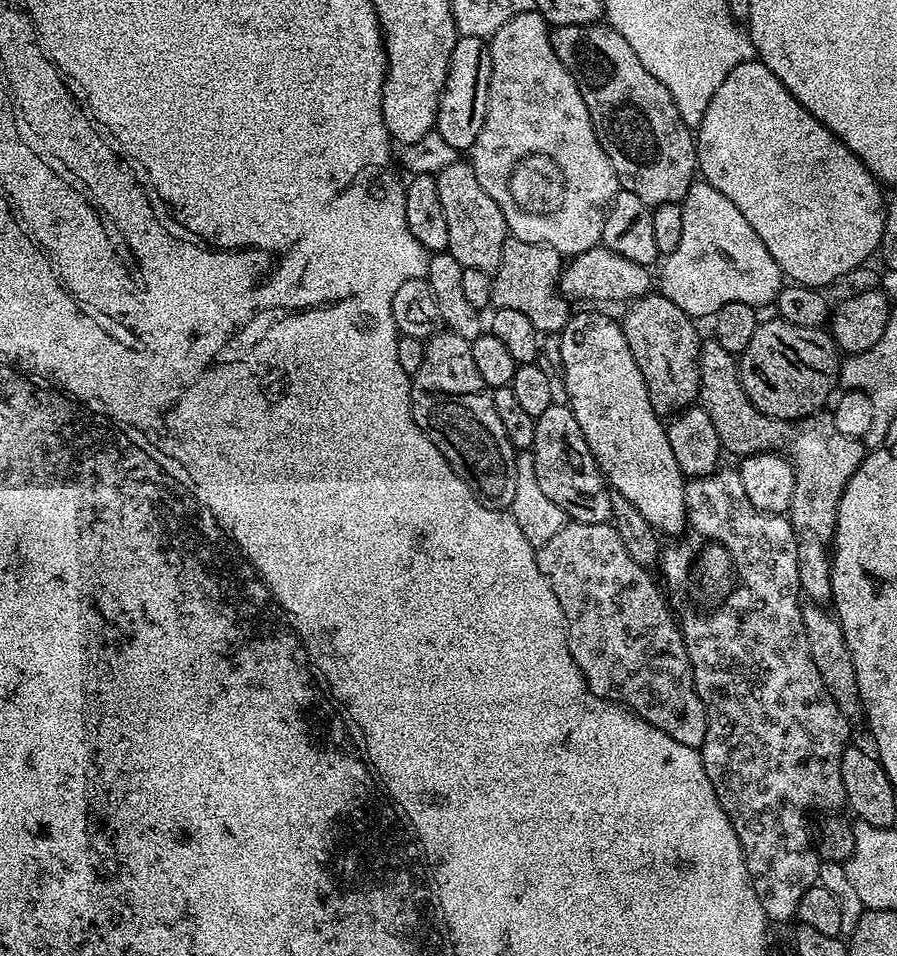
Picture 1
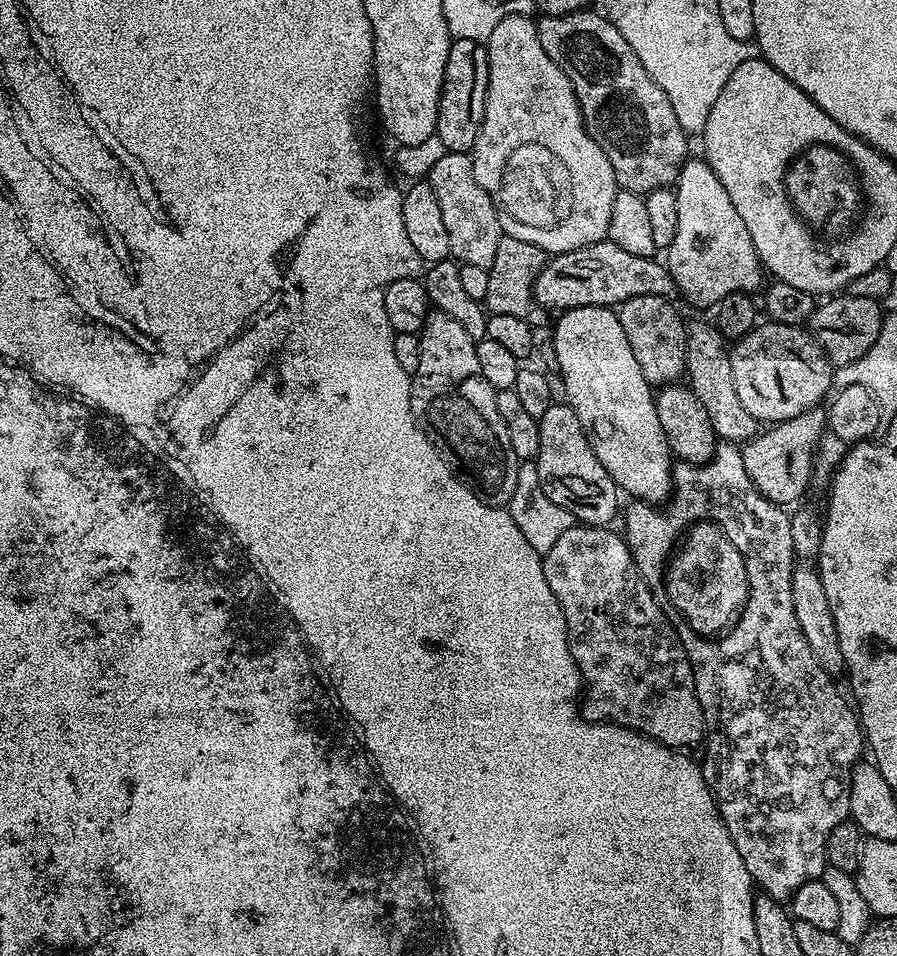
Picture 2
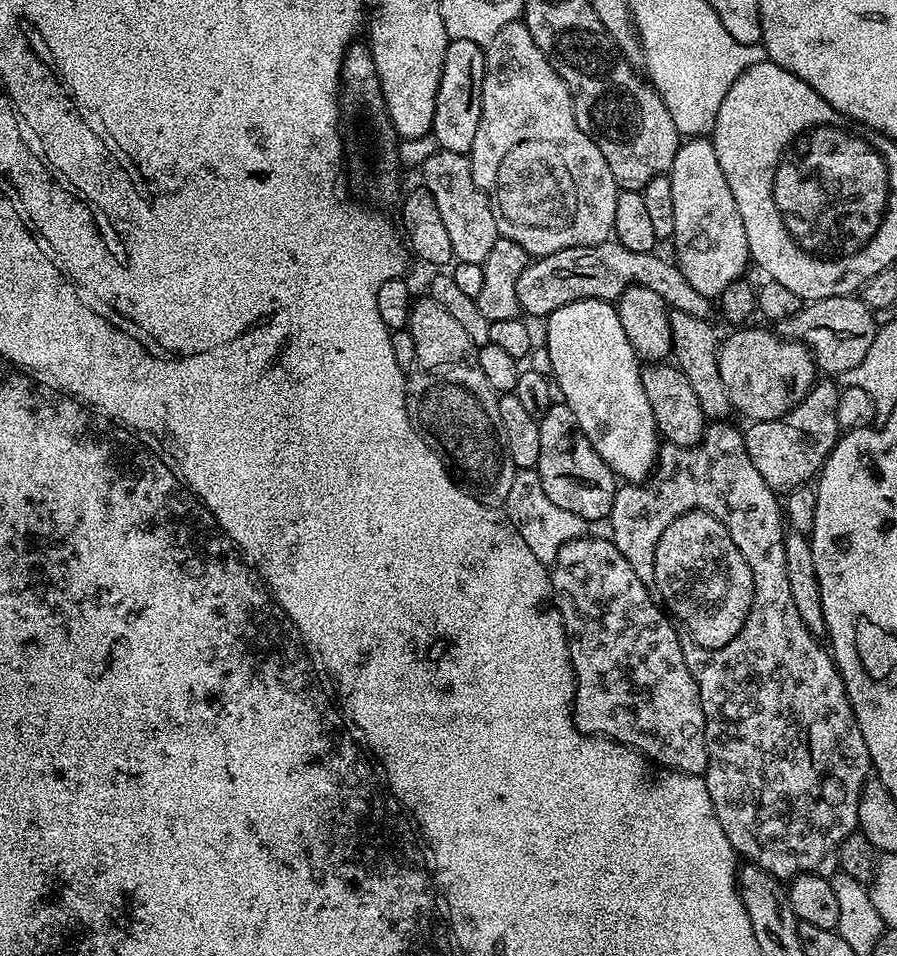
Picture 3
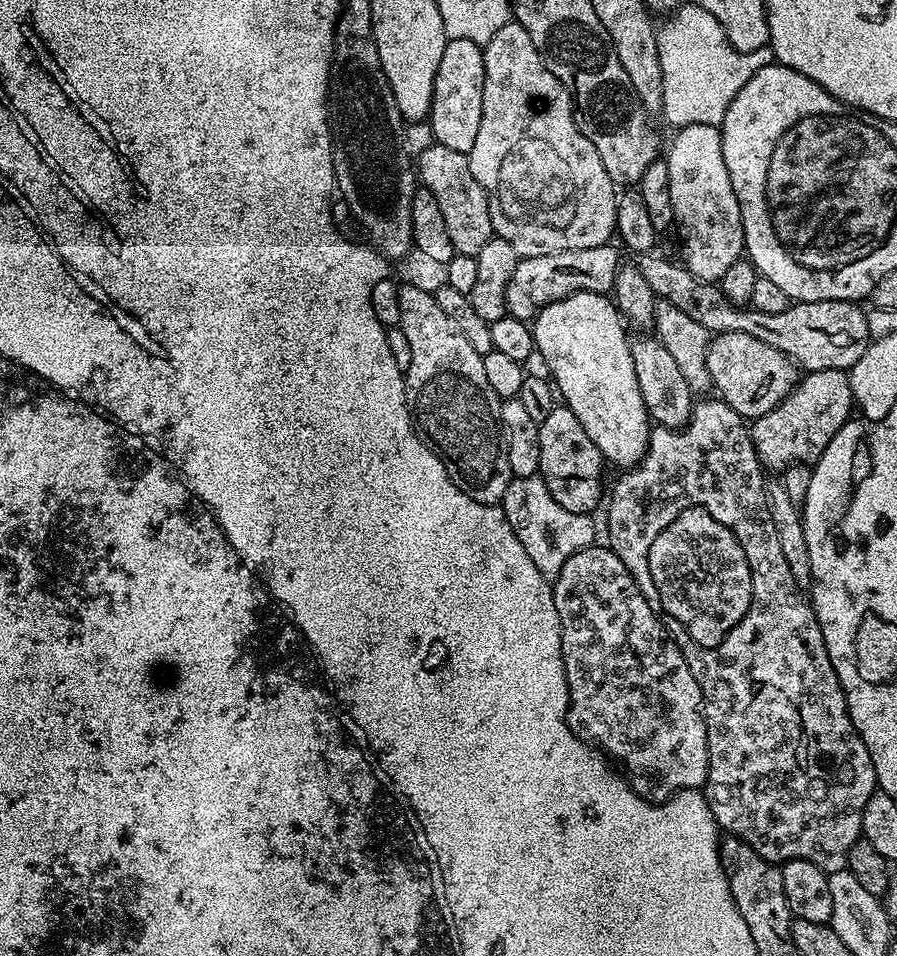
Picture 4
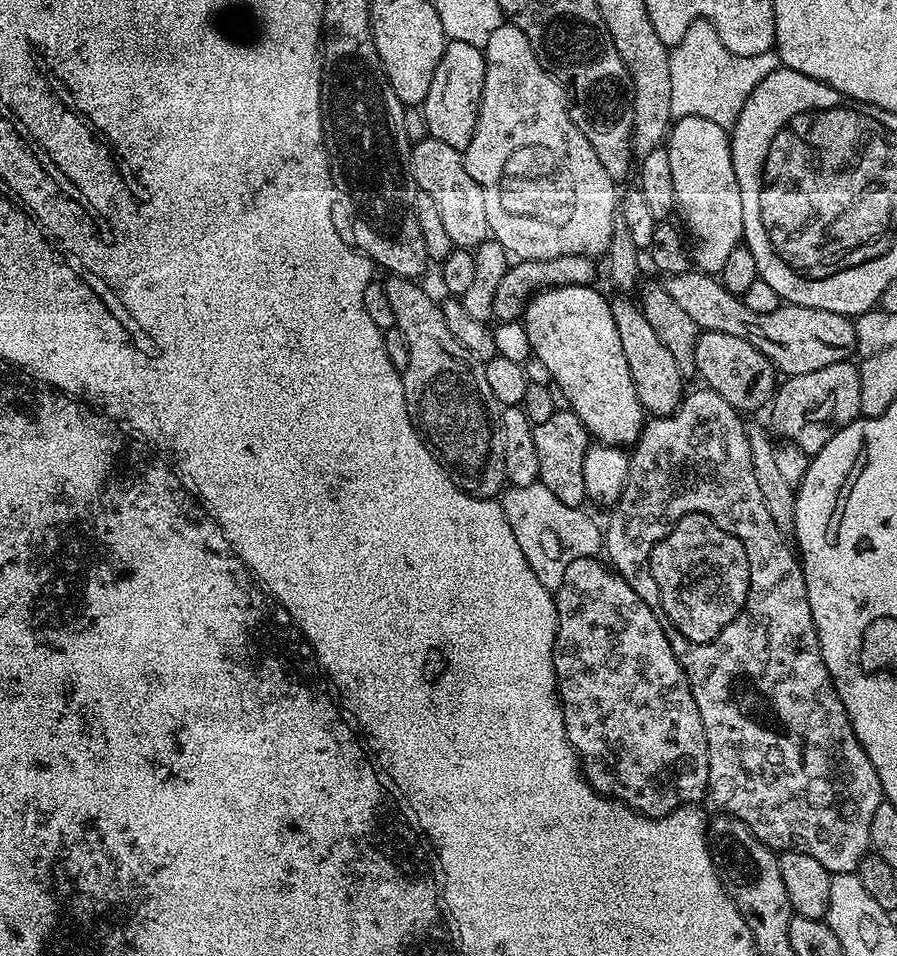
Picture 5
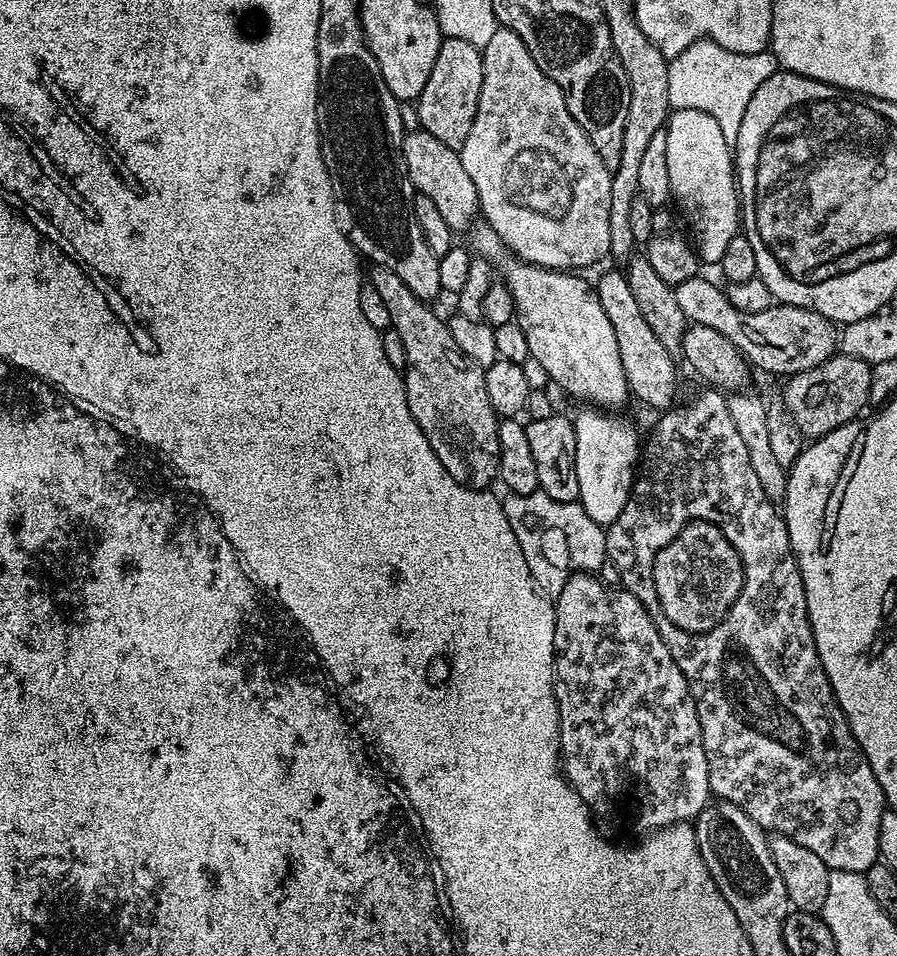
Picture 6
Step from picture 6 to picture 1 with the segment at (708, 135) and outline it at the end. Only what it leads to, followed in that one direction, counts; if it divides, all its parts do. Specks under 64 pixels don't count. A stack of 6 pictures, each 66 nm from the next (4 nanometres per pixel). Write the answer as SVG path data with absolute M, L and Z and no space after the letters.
M700 178L692 183L682 203L682 242L678 242L674 254L663 257L659 265L659 295L674 302L687 316L693 318L711 318L716 315L718 309L726 306L726 302L746 302L753 306L771 305L782 287L780 267L766 250L762 238L758 238L756 231L746 222L746 218L742 218L742 214L734 210L734 202L718 194L714 186Z

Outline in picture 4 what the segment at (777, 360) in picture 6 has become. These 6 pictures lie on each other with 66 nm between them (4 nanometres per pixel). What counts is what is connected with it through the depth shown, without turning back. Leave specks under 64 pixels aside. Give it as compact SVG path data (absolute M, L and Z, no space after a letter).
M644 254L639 257L638 266L642 270L642 278L650 282L650 290L654 290L657 298L670 302L682 310L682 314L687 314L689 318L694 318L710 334L721 332L737 332L738 334L750 334L758 338L758 342L766 342L766 346L774 346L782 350L792 361L796 363L797 369L805 373L817 372L818 370L834 370L843 368L845 370L854 366L862 354L866 354L870 341L873 339L868 329L868 312L859 303L851 300L831 300L830 302L792 302L782 314L762 314L754 312L744 306L732 304L720 289L719 283L710 280L700 280L683 263L675 264L672 260L667 260L664 256L657 254Z

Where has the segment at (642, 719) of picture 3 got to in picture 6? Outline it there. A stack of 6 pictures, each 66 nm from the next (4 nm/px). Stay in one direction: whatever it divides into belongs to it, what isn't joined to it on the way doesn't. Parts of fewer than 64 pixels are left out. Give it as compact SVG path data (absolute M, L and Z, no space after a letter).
M578 572L571 576L562 586L562 590L554 597L556 610L556 629L554 630L554 668L552 670L552 685L556 691L558 714L560 715L560 754L562 757L562 771L568 785L582 798L582 802L597 817L612 816L621 812L640 834L651 834L668 828L671 824L682 824L695 821L696 816L710 802L708 791L708 763L706 750L702 742L702 726L698 722L696 704L688 694L688 679L678 670L678 662L670 658L670 650L666 650L666 642L662 642L662 634L652 621L649 614L623 586L611 588L600 581L601 577L587 572Z

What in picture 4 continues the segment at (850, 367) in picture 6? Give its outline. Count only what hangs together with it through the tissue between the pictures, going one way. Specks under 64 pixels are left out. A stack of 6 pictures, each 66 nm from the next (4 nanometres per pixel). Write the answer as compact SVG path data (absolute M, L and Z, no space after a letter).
M843 368L807 373L774 410L751 421L752 445L765 469L783 470L790 464L811 465L826 450L830 438L854 412L848 373Z

